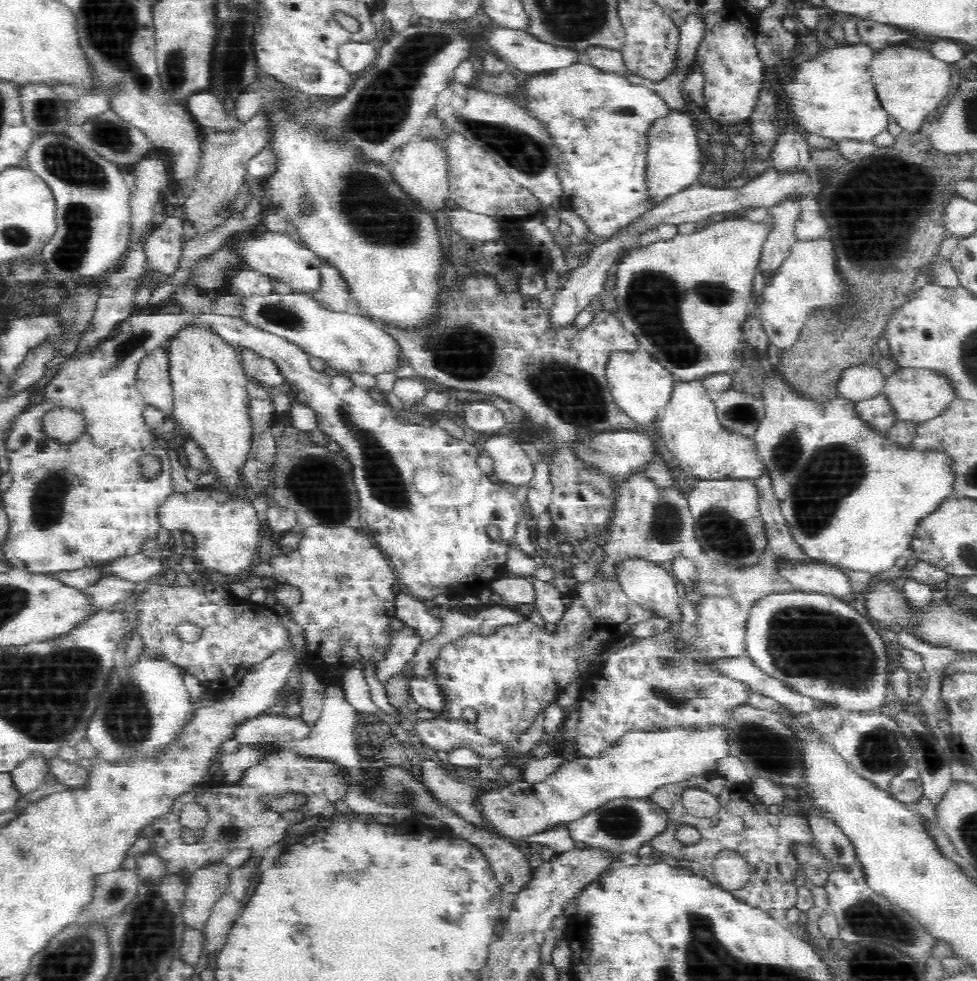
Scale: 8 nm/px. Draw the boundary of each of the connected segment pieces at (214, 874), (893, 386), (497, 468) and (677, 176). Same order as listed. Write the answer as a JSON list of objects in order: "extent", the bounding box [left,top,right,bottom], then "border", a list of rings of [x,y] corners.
[{"extent":[181,861,233,928],"border":[[[222,861],[206,864],[187,876],[187,890],[181,908],[186,926],[203,928],[212,907],[226,894],[233,869]]]},{"extent":[883,368,956,423],"border":[[[903,368],[885,378],[883,392],[896,409],[898,420],[913,420],[919,423],[940,416],[956,398],[955,384],[942,372],[926,368]]]},{"extent":[484,431,535,486],"border":[[[508,431],[491,436],[484,444],[484,451],[492,458],[492,473],[500,482],[510,486],[526,486],[531,482],[535,465]]]},{"extent":[645,112,702,208],"border":[[[673,112],[668,118],[653,120],[645,130],[645,202],[647,208],[662,204],[665,199],[697,184],[702,172],[698,137],[692,118],[682,112]]]}]

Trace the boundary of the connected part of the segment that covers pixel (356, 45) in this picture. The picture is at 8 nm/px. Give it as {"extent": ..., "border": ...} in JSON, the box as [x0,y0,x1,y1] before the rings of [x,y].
{"extent":[338,41,379,73],"border":[[[348,41],[338,47],[340,62],[350,73],[362,72],[375,64],[378,47],[379,43],[372,41]]]}

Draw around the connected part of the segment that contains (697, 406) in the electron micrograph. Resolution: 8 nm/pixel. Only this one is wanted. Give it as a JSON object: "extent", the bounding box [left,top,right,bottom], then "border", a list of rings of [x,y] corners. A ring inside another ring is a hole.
{"extent":[659,380,765,480],"border":[[[701,380],[676,382],[670,402],[665,406],[663,419],[659,421],[663,449],[675,471],[692,476],[693,480],[756,479],[765,468],[752,437],[726,430],[719,421],[714,397]]]}

